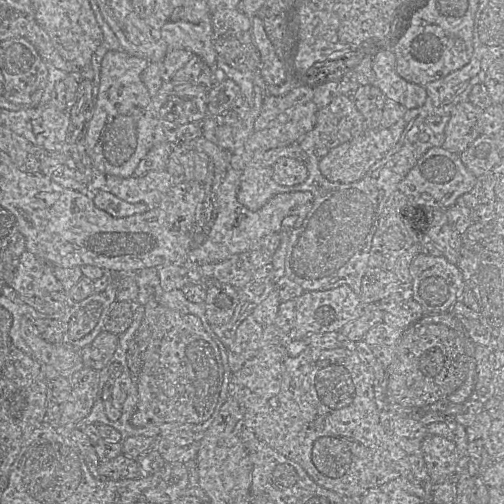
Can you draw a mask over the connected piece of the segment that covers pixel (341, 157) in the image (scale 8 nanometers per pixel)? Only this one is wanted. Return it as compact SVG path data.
M389 129L364 130L352 140L331 149L319 160L319 170L331 182L356 182L392 147L393 136Z

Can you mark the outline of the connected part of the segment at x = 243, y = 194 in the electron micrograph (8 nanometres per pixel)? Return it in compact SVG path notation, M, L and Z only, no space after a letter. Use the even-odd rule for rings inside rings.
M246 167L240 176L237 200L247 209L257 211L272 197L289 193L291 187L277 184L270 167Z

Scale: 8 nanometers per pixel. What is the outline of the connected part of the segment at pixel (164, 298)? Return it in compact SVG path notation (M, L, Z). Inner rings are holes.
M171 290L168 292L163 292L160 300L160 305L169 308L171 310L183 313L183 314L191 314L198 317L202 323L202 326L206 333L210 336L210 338L215 342L217 348L219 350L219 354L223 357L225 368L230 369L228 365L228 355L227 349L220 342L220 340L213 333L207 319L205 313L204 304L195 304L187 300L185 297L184 290Z

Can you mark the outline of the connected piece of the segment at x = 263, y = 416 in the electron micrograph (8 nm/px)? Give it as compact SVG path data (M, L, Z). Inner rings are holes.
M285 344L268 346L260 349L248 360L241 369L232 373L228 383L228 395L234 398L244 417L245 428L250 429L260 440L288 459L298 463L318 485L351 498L361 498L369 489L382 485L398 477L415 480L406 453L398 446L397 438L387 431L379 421L379 414L375 403L373 369L362 359L351 345L330 350L306 349L300 355L291 357Z

